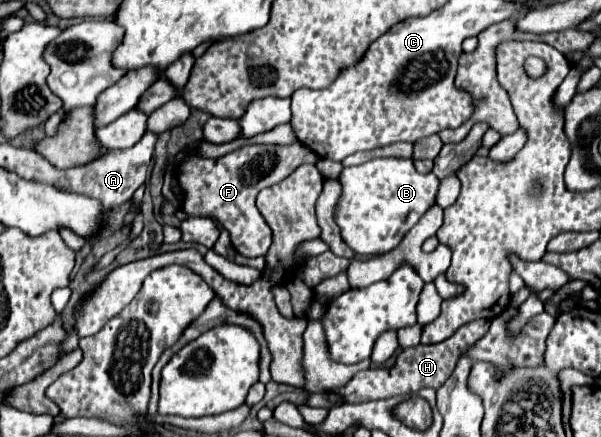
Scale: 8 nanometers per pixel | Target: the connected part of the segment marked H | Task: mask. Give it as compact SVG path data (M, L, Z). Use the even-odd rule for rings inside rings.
M474 320L470 324L464 324L448 340L444 340L440 344L430 344L430 346L418 344L416 348L402 350L398 354L398 360L396 360L396 364L392 368L368 368L364 372L358 372L344 386L334 388L332 392L338 394L344 400L344 404L358 404L358 402L380 400L380 398L388 398L388 396L416 394L420 388L434 388L434 390L438 390L448 380L448 376L454 372L456 362L460 360L460 356L472 344L476 344L488 332L488 328L490 328L488 320Z

